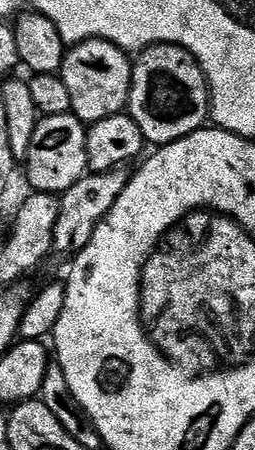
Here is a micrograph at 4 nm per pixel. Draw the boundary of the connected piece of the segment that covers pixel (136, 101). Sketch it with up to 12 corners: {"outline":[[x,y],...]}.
{"outline":[[155,43],[132,63],[128,113],[155,148],[207,126],[192,53]]}

